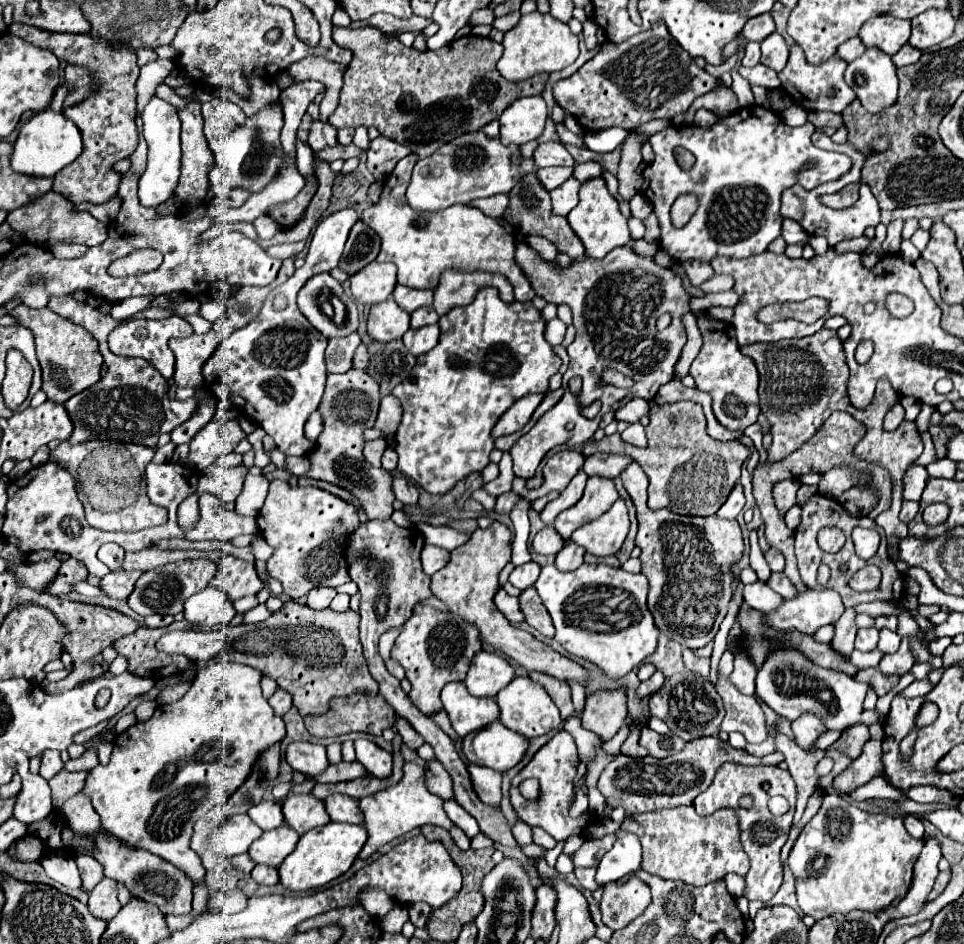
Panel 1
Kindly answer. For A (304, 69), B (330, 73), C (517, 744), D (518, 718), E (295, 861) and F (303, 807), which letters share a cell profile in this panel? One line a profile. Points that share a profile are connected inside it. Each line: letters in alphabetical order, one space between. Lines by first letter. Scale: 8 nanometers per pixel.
A B
C
D
E
F

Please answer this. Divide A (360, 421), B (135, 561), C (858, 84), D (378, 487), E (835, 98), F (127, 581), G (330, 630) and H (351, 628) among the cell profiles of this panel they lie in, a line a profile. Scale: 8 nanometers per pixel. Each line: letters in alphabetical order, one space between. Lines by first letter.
A D
B
C
E
F
G H

